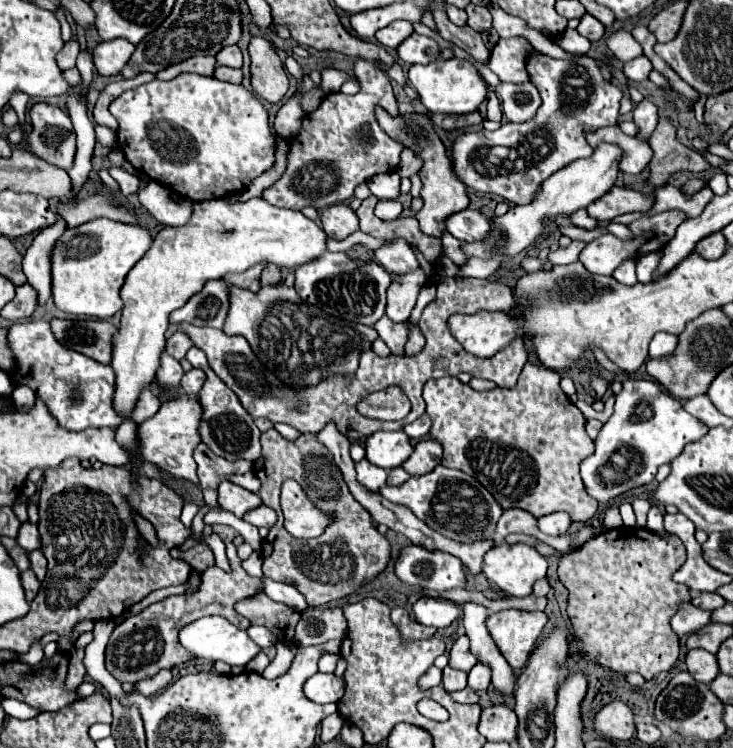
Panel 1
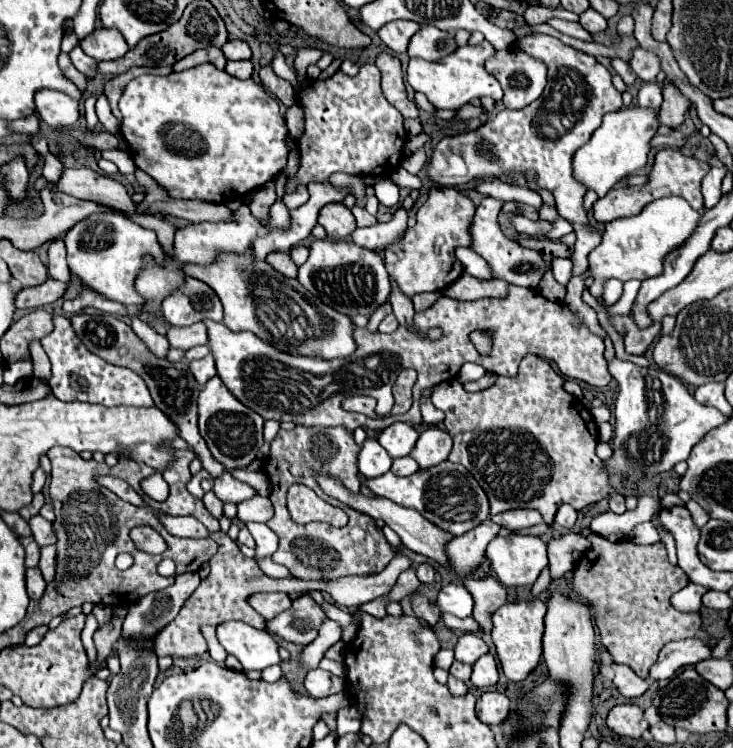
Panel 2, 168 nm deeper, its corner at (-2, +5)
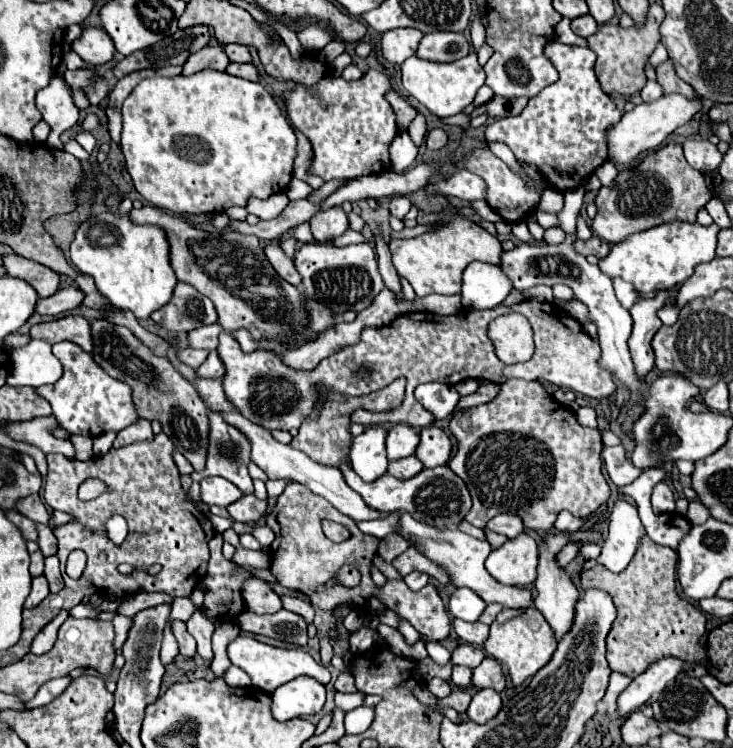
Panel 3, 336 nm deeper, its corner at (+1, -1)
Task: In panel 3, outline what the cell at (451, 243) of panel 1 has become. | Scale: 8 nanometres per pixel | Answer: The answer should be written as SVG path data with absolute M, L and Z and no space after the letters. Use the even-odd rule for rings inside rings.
M473 261L463 271L463 307L465 309L491 309L497 307L513 289L505 273L491 263Z

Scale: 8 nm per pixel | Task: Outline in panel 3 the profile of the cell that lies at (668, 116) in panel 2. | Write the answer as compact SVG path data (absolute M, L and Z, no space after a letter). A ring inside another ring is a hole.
M665 61L661 67L657 67L657 81L663 87L663 93L679 93L685 95L687 99L695 99L693 87L689 87L683 79L675 75L671 61Z

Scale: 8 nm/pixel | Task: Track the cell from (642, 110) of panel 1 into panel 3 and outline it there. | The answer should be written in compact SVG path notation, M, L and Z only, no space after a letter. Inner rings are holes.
M647 81L647 85L641 89L641 99L645 103L651 103L651 101L659 99L661 95L663 95L663 91L661 91L661 85L657 81Z

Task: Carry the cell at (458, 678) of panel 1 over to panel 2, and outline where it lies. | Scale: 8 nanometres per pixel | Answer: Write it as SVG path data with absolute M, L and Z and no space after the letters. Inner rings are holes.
M454 661L452 667L450 667L450 673L460 679L460 681L468 681L470 679L470 673L472 673L472 665L466 665L466 663L460 663L460 661Z

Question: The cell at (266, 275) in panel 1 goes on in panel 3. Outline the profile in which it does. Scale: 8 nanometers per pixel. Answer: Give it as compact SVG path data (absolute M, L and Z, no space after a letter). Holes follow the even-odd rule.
M267 245L265 247L265 255L269 259L269 263L273 265L273 269L291 285L301 285L301 277L299 273L295 271L295 265L293 261L281 251L279 245Z

